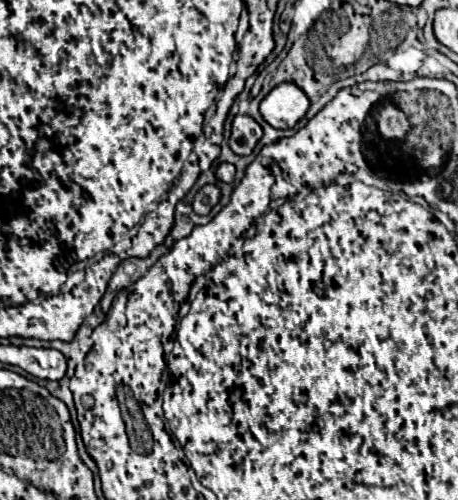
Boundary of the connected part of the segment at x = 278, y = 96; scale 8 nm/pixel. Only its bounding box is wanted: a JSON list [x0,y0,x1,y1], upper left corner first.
[259,82,309,130]

